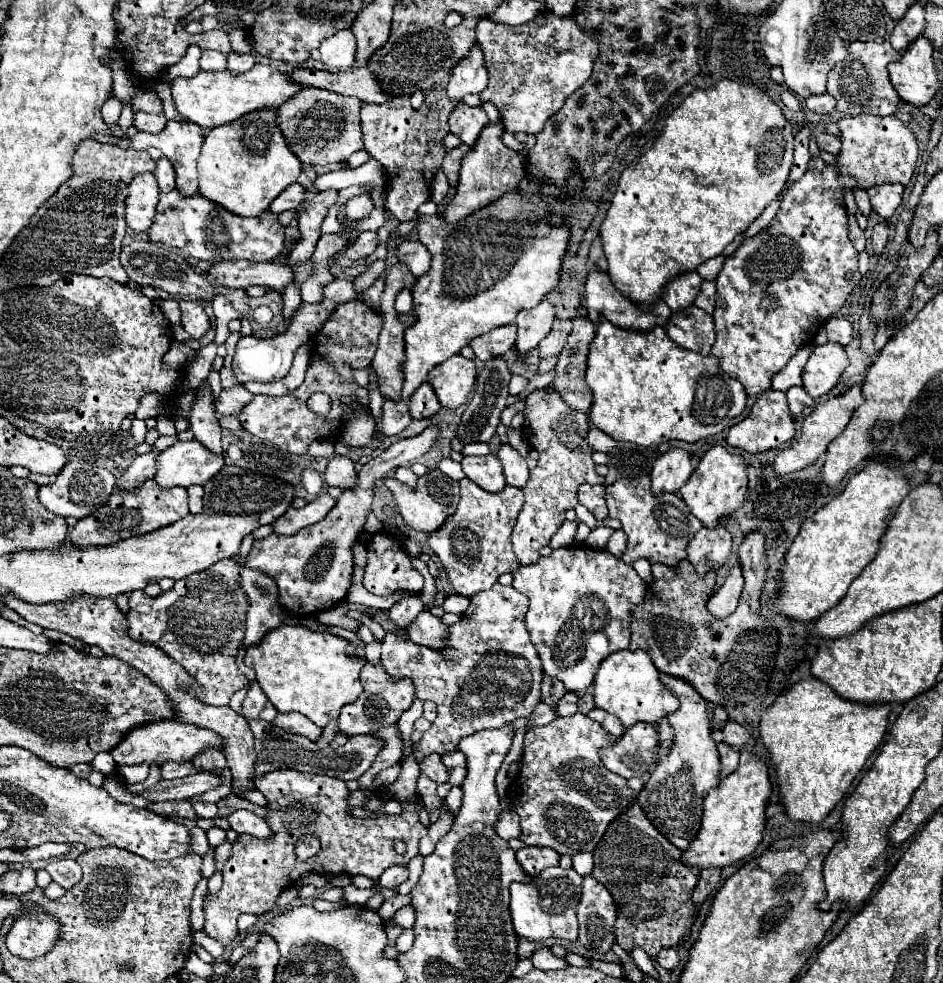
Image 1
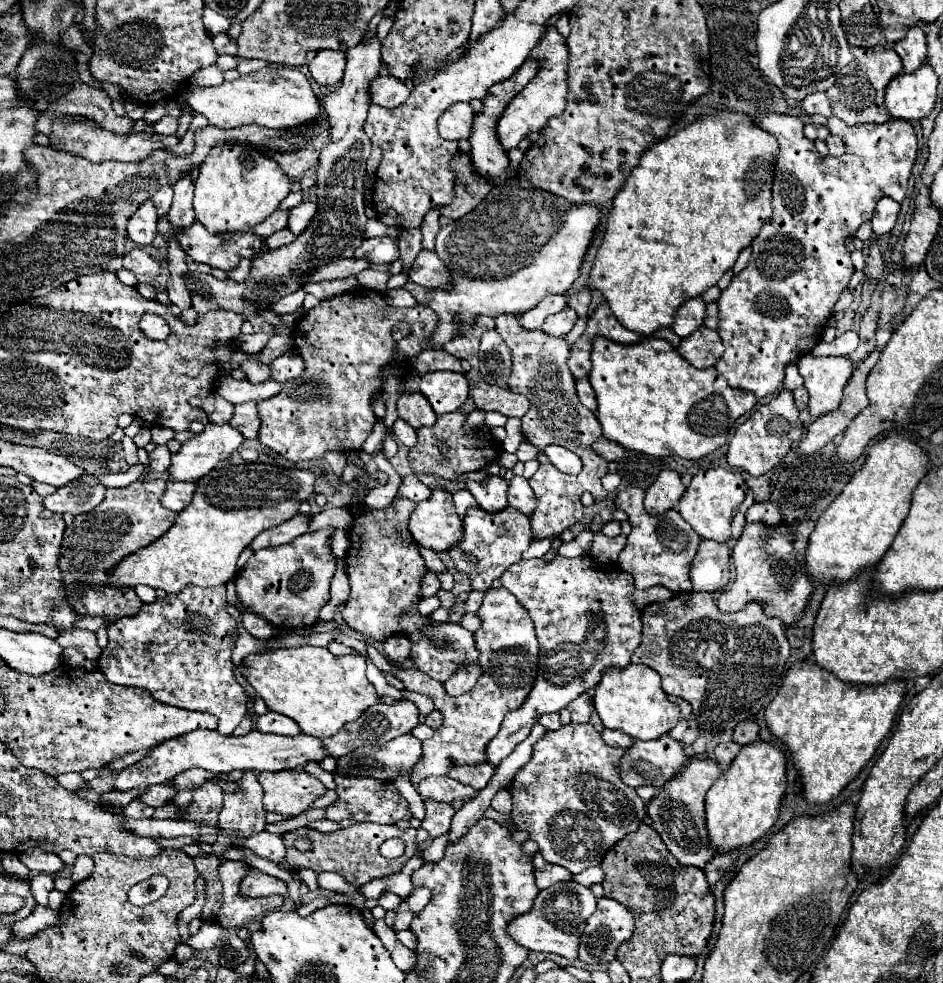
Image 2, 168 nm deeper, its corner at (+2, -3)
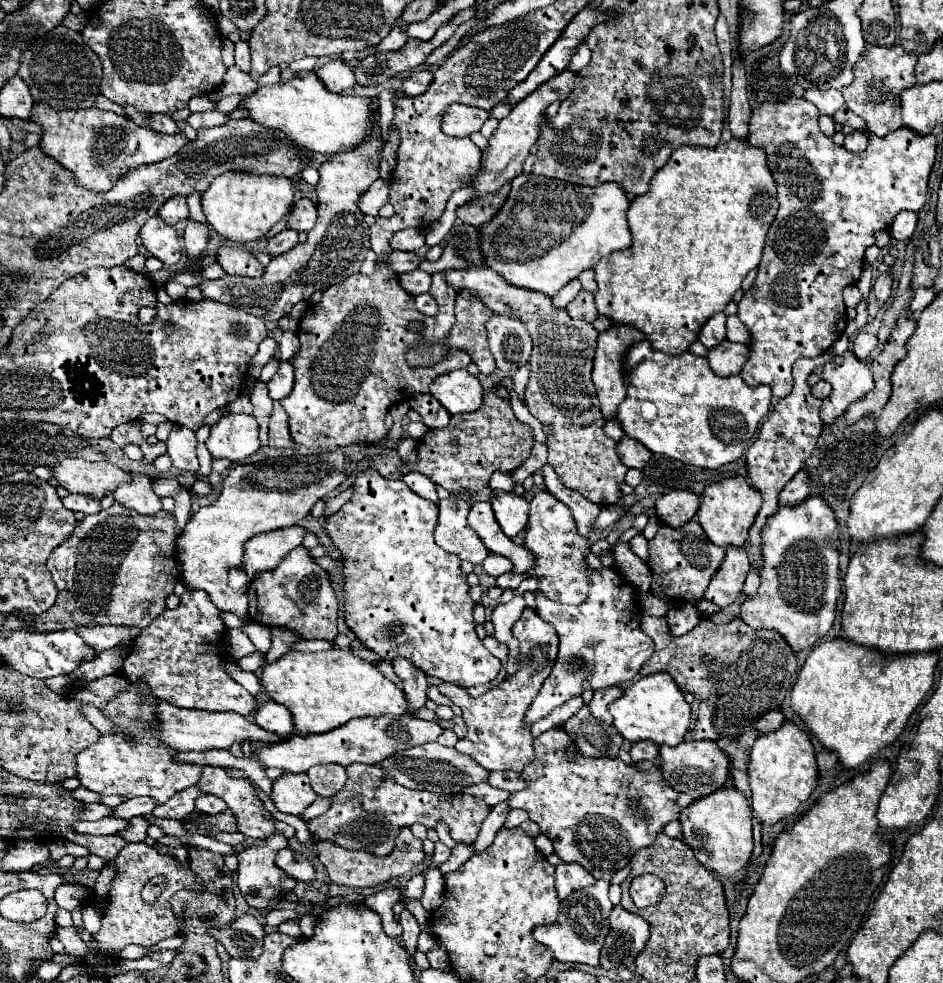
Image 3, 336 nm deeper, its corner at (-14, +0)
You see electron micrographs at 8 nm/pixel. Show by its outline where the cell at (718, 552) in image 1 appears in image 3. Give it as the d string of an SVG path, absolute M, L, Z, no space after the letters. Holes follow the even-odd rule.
M734 546L726 548L726 558L706 590L706 600L722 608L730 606L740 596L748 572L750 572L750 562L746 550Z

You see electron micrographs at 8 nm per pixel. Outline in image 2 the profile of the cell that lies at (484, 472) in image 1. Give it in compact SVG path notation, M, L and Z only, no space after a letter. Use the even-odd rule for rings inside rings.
M488 475L484 481L466 481L466 489L474 495L478 505L490 513L500 511L508 505L506 491L508 483L500 475Z

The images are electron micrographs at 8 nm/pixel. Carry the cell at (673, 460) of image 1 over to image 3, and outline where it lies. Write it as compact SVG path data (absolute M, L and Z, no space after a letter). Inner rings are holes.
M672 490L656 500L656 516L670 528L682 528L698 512L700 498L690 490Z

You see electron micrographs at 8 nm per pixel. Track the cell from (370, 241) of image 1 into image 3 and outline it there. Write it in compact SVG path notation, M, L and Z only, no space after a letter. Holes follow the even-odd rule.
M408 228L408 230L400 230L392 236L392 248L394 250L406 250L406 252L416 252L424 246L424 234L422 230L414 230L414 228Z

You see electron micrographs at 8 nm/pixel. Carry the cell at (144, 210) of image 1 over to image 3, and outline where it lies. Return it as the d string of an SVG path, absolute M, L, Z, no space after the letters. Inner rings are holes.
M158 216L150 218L142 230L140 230L140 238L144 248L158 258L164 266L172 266L180 260L180 244L178 244L178 234L172 226L164 224L164 220L160 220Z

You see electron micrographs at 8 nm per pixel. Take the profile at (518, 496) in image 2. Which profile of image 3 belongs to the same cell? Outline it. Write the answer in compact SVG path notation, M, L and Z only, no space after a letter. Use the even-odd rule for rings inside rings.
M536 492L530 500L530 520L526 528L524 548L534 554L536 564L528 570L528 576L540 578L536 592L560 604L582 604L588 598L588 564L586 554L590 552L590 540L582 538L576 530L570 508L558 502L548 492Z

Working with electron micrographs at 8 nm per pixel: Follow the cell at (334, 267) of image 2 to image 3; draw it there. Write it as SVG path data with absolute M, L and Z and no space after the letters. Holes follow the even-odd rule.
M396 250L390 258L388 258L388 262L386 262L390 268L394 268L398 274L402 274L402 272L412 272L412 270L416 270L418 266L420 266L420 258L414 254L414 252L400 252L400 250Z

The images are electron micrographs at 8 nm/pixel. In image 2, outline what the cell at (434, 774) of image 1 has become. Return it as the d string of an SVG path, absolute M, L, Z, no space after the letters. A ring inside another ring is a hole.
M440 775L440 777L428 777L420 783L418 793L422 797L430 797L430 799L440 799L446 803L452 803L454 799L470 799L476 795L476 791L472 787L466 787L462 783L456 783L452 777L448 775Z

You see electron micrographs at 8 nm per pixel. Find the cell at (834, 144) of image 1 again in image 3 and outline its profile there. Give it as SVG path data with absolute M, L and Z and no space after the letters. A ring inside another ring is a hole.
M864 132L846 134L846 140L844 140L844 148L846 150L850 150L850 152L862 152L866 146L868 146L868 136Z

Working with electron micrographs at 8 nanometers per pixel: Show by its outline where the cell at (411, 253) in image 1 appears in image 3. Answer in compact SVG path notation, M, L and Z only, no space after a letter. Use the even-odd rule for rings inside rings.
M492 268L446 270L446 280L456 292L470 290L492 312L516 314L526 324L534 338L534 350L528 360L532 372L524 398L530 414L554 428L554 434L548 436L548 464L556 470L564 486L580 492L590 502L602 506L618 504L618 486L624 482L628 468L624 468L616 456L616 442L612 442L602 430L604 420L590 378L598 340L594 326L584 320L572 320L566 308L554 308L550 296L508 284Z

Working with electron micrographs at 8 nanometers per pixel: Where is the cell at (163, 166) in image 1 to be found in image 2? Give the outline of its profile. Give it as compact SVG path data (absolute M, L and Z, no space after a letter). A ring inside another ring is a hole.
M170 185L160 187L160 191L156 191L156 195L152 197L152 201L154 201L154 205L156 205L158 215L160 215L160 217L166 215L168 209L170 209L170 205L172 205L172 187L170 187Z

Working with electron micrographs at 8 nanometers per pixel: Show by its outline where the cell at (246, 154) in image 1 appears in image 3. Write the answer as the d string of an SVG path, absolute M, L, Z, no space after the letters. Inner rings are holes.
M226 172L212 180L210 188L202 194L202 210L208 226L224 240L234 244L246 244L260 240L278 220L282 220L294 198L294 184L284 176Z

